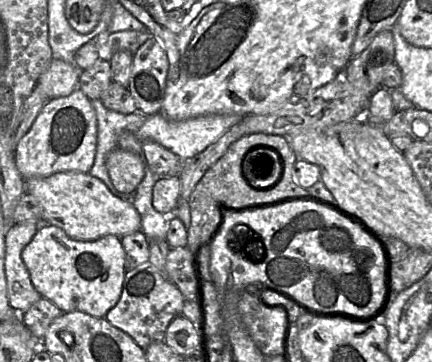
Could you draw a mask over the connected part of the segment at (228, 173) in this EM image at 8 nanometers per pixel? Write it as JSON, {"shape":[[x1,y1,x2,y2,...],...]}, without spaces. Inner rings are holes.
{"shape":[[253,133,253,134,246,134,244,136,242,136,240,139,238,139,237,141,233,142,227,149,227,151,206,171,206,173,203,175,203,177,201,178,201,180,198,182,198,184,196,185,195,189,193,190,193,192,191,193,189,199,188,199,188,204,189,204,189,211,190,211,190,226,187,228,187,244,186,244,186,247,193,253,193,254,196,254,198,252,198,250,200,249,201,246,205,245,205,244,208,244,212,237,215,235,215,233,217,232,217,230,219,229,221,223,222,223,222,220,223,220,223,215,224,215,224,212,225,210,242,210,242,209,249,209,249,208,255,208,255,207,260,207,260,206,267,206,267,205,273,205,273,204,276,204,276,203,279,203,279,202,282,202,282,201,286,201,286,200,290,200,290,199,309,199,311,198,310,195,309,195,309,192,307,189,305,188,302,188,301,186,299,186,295,179,294,179,294,176,293,176,293,167,294,167,294,163,296,162,297,160,297,157,295,155,295,153,293,152,290,144,289,144,289,140,287,137,283,137,283,136,280,136,280,135,272,135,272,134,265,134,265,133],[262,147,265,147,269,152,274,152,276,156,278,156,281,160,281,173,280,173,280,177,278,178,278,182,276,183,276,181,272,184,270,182,267,182,267,184,264,182,264,184,262,184,261,182,258,181,258,179,255,177,255,172,254,172,254,178,256,179,256,181,254,181,252,179,252,175,249,173,249,171,256,171,257,170,257,167,249,170,249,165,251,164,250,162,250,159,251,159,251,156,256,153,257,151,261,150]]}

